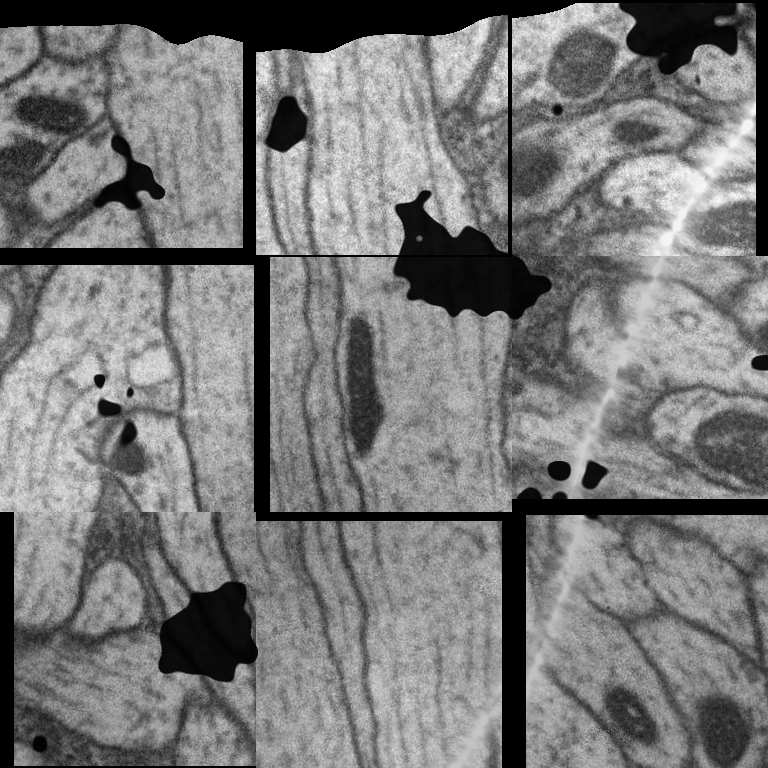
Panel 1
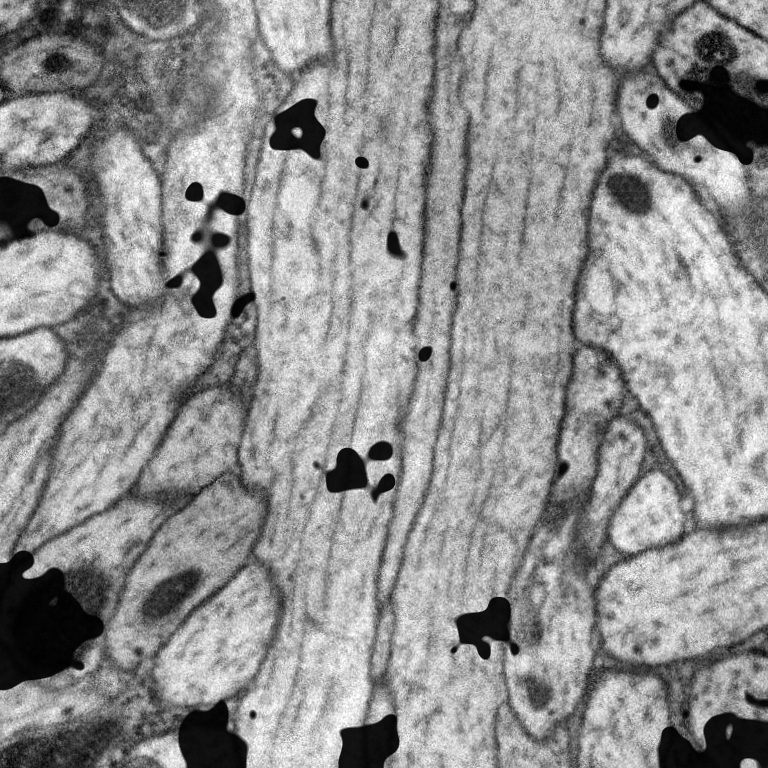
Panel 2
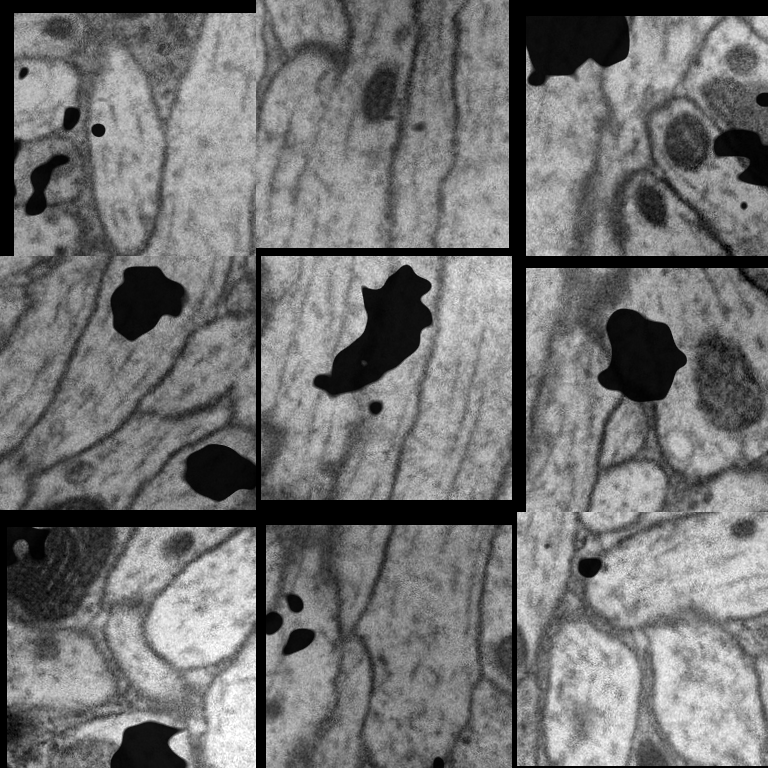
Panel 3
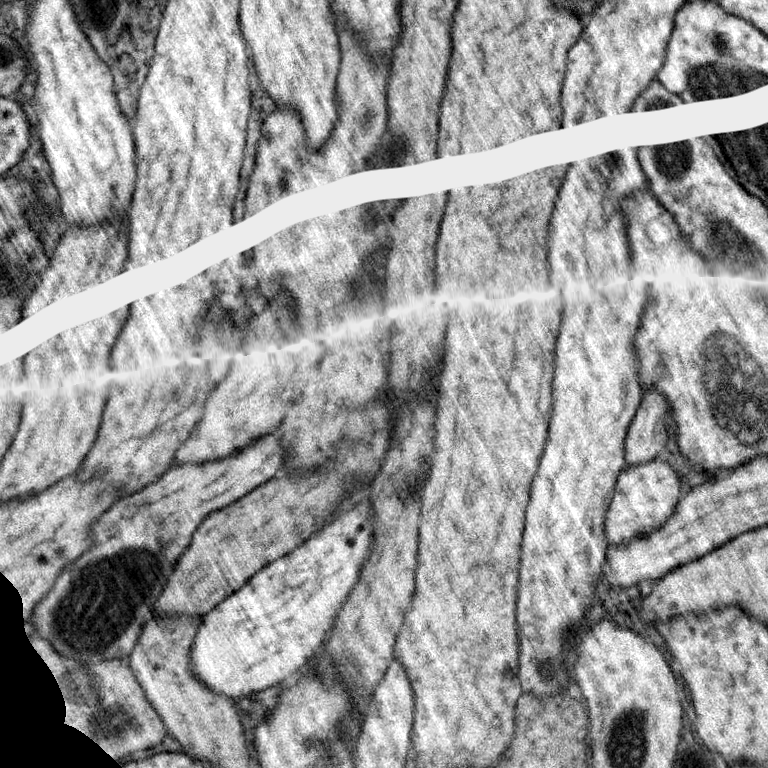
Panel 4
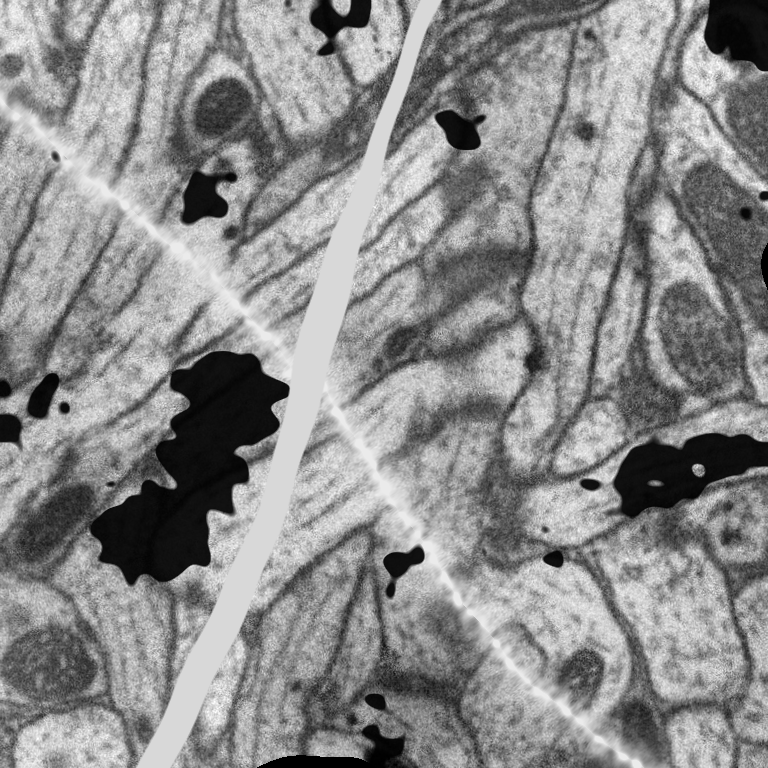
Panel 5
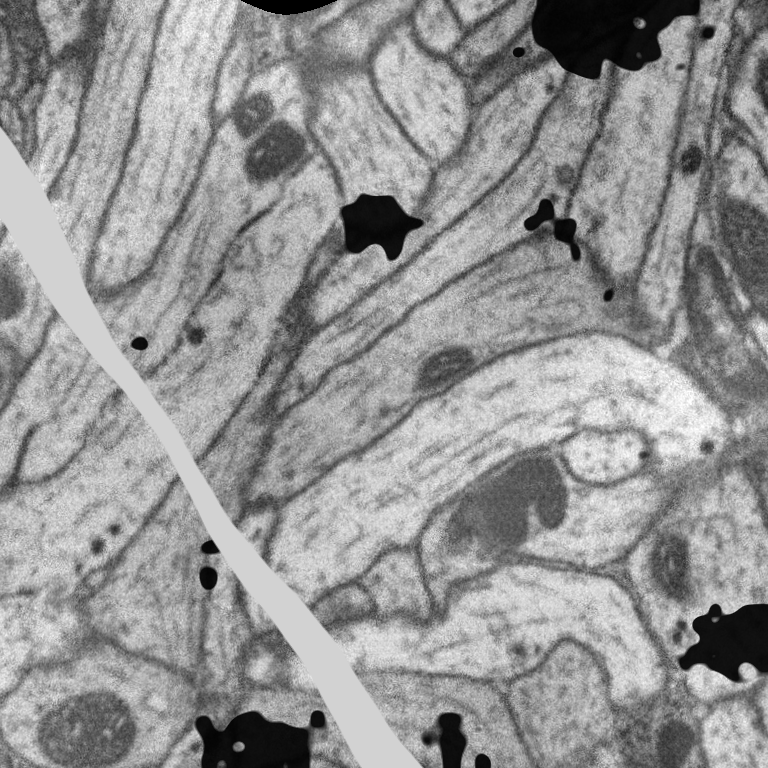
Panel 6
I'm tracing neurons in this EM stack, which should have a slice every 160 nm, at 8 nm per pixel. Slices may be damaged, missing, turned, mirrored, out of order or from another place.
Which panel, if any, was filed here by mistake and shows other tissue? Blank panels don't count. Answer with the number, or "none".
none

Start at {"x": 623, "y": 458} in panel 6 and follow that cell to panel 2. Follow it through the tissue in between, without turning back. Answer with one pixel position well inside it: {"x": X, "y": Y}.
{"x": 650, "y": 516}

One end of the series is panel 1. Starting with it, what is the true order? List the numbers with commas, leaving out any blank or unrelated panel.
1, 2, 3, 4, 5, 6

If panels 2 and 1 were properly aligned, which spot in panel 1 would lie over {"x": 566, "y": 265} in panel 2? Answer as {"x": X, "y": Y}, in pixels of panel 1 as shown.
{"x": 183, "y": 345}

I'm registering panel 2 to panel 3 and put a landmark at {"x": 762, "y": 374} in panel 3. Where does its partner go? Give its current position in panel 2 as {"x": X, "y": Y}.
{"x": 763, "y": 366}

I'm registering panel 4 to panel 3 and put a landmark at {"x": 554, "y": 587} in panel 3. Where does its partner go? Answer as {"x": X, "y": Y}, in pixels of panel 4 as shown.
{"x": 592, "y": 618}

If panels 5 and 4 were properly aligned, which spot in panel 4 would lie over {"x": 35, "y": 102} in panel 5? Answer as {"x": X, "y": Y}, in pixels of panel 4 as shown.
{"x": 66, "y": 156}

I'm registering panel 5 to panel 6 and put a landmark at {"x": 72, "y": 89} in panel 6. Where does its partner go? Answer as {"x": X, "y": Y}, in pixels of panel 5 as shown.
{"x": 9, "y": 38}

